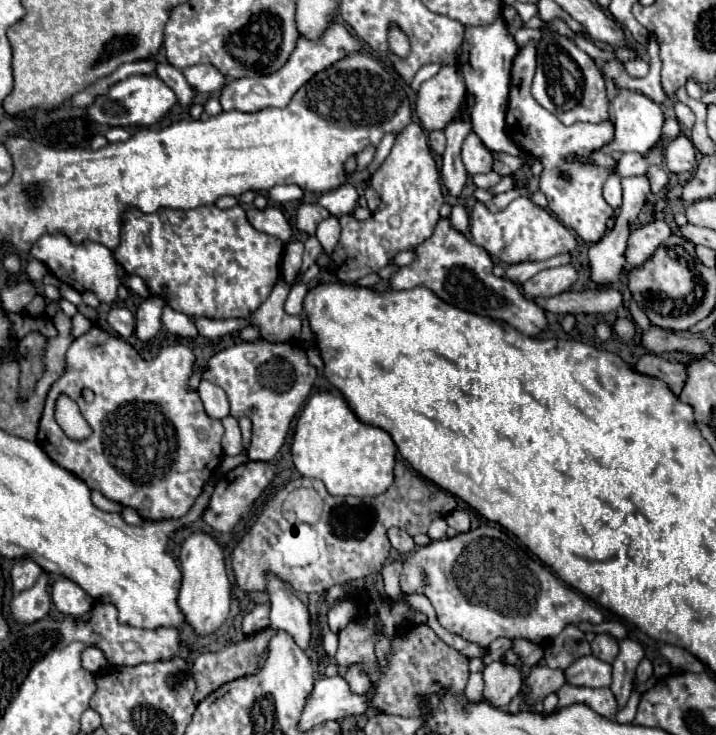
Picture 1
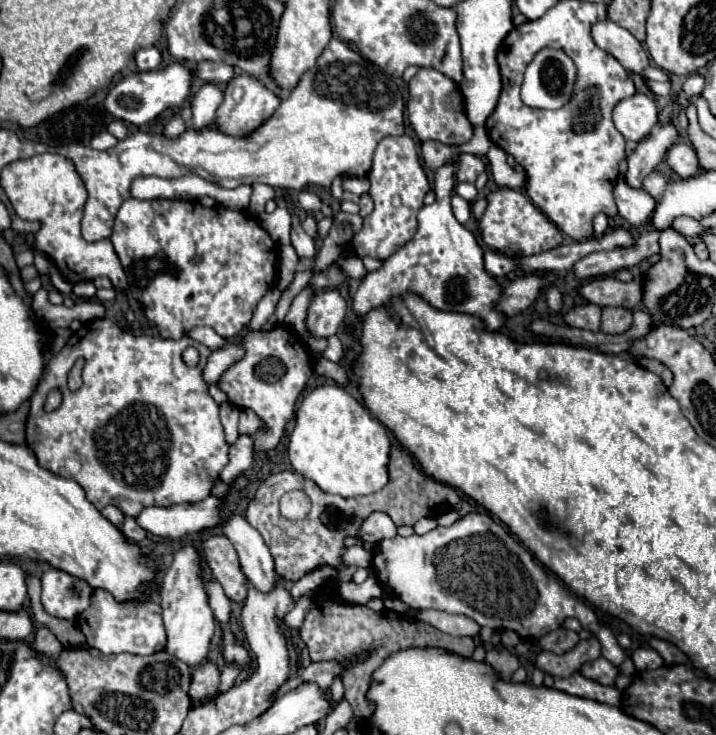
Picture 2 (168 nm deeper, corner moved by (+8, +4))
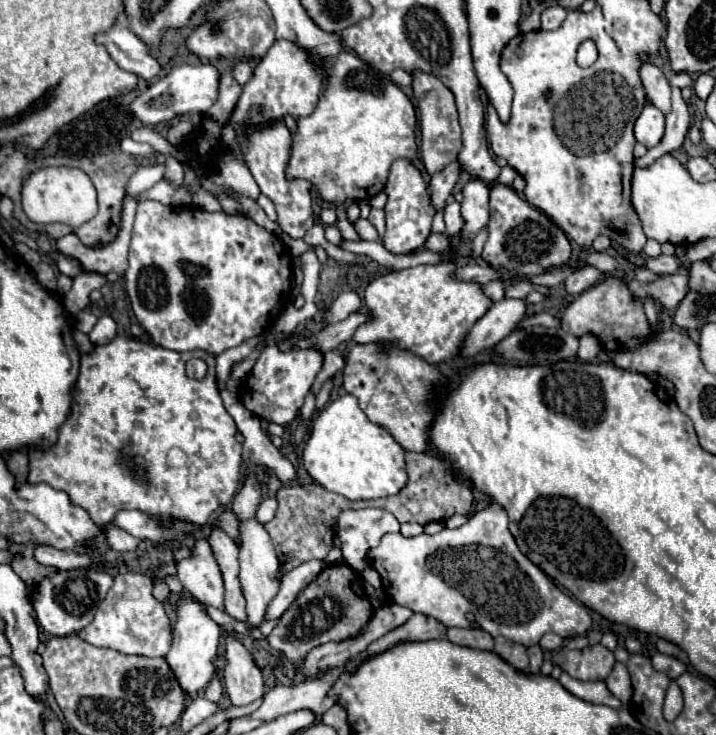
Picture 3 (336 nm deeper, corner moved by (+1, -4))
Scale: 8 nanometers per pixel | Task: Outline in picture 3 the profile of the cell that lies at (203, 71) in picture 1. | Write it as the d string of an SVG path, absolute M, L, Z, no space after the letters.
M238 61L236 63L236 69L234 69L234 77L238 79L238 83L240 85L246 85L248 81L250 81L250 77L252 77L252 65L250 65L250 61Z

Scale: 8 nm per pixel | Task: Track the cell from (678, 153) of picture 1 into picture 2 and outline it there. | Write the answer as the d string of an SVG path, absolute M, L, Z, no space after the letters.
M675 143L669 151L667 151L667 165L683 179L695 177L699 175L699 161L695 155L695 149L687 143Z

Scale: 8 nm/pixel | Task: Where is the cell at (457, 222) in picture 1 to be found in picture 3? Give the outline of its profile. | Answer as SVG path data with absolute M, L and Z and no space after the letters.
M454 201L450 203L446 209L444 209L444 221L446 221L446 229L444 229L444 235L454 239L460 229L462 229L462 217L460 217L460 205Z

